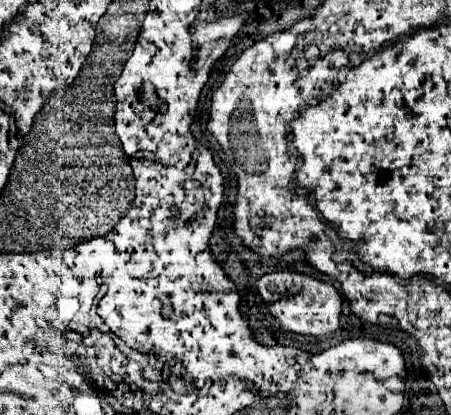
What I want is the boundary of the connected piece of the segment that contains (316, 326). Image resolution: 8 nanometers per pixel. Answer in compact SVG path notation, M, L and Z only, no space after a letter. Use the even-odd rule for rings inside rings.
M277 271L261 277L257 287L263 301L269 305L269 311L281 321L281 327L285 331L319 337L339 327L343 297L333 283L315 279L311 275L295 273L295 271Z

